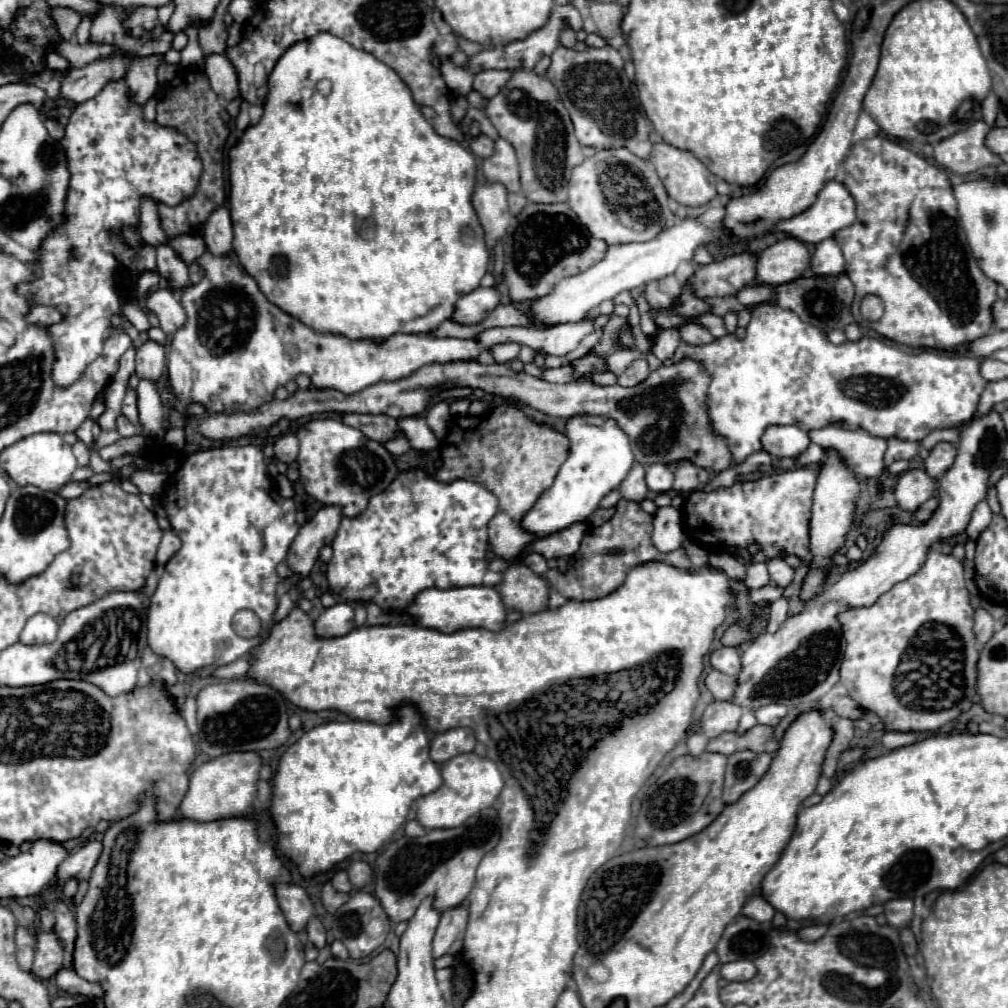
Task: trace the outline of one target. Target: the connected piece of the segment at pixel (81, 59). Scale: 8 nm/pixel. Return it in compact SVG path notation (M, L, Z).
M63 40L63 44L59 44L59 48L55 48L61 56L65 56L67 60L71 60L73 68L81 68L85 64L89 64L91 60L97 60L99 56L109 56L113 52L113 46L109 44L85 44L79 46L75 42Z

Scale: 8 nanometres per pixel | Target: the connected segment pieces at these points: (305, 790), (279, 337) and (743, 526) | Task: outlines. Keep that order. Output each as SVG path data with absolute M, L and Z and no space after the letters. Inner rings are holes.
M407 708L395 724L387 726L347 720L311 728L281 756L271 782L273 796L269 812L275 824L279 850L305 878L323 874L357 852L367 854L379 850L407 820L411 800L427 796L443 784L439 766L429 758L429 738L423 720L419 720L411 708Z
M205 252L197 260L199 268L205 272L205 276L193 284L181 290L181 306L187 312L187 322L183 328L179 328L171 340L171 348L167 352L167 374L171 388L175 390L177 398L181 402L197 400L205 404L211 412L239 412L239 410L255 410L267 400L273 400L273 394L277 386L285 386L289 380L293 380L297 374L307 374L315 388L339 388L343 394L359 392L371 384L377 384L381 380L399 380L403 376L409 376L415 372L415 368L421 368L425 364L445 364L455 360L473 360L479 352L489 350L495 344L505 342L517 342L525 344L533 350L543 350L545 354L553 356L565 356L571 350L579 346L579 342L593 332L595 318L587 318L575 324L557 324L555 328L537 330L537 328L489 328L481 332L479 340L457 340L457 338L437 338L431 334L395 334L389 336L383 344L375 344L371 340L349 340L345 336L329 336L329 334L317 334L275 304L271 304L265 294L259 290L257 282L243 272L235 262L231 262L227 256L215 256L211 252Z
M809 468L787 470L775 476L735 484L731 488L717 488L711 492L695 490L685 502L685 518L701 514L703 524L713 534L713 542L737 546L745 554L745 546L759 542L763 552L753 560L765 562L779 556L781 550L805 558L809 552L809 492L815 490L815 474Z

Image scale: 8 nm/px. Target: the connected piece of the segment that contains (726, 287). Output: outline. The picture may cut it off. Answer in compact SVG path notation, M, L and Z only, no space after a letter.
M735 254L705 266L699 266L687 280L687 288L697 298L733 296L755 280L755 256Z

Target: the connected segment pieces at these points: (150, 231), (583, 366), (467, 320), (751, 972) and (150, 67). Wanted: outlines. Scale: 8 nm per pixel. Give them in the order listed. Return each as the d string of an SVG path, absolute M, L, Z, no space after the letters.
M141 196L141 224L139 224L139 232L141 238L151 244L151 246L159 246L165 244L165 232L161 230L159 224L159 216L157 216L157 204L149 198L149 196Z
M591 348L591 350L587 350L581 358L575 358L575 360L571 362L571 366L573 366L573 378L577 380L577 378L581 378L581 376L585 376L585 374L607 372L607 358L597 356L597 354L593 352L593 348Z
M477 288L475 292L469 292L467 296L459 298L459 308L455 308L453 320L461 324L479 324L499 304L501 292L497 288Z
M737 960L737 962L727 962L721 966L721 978L727 982L735 980L749 980L755 976L755 964L751 960Z
M151 56L151 60L135 60L135 64L131 64L131 72L127 72L125 86L135 104L145 106L147 100L155 94L157 90L155 70L161 62L163 62L161 56Z

